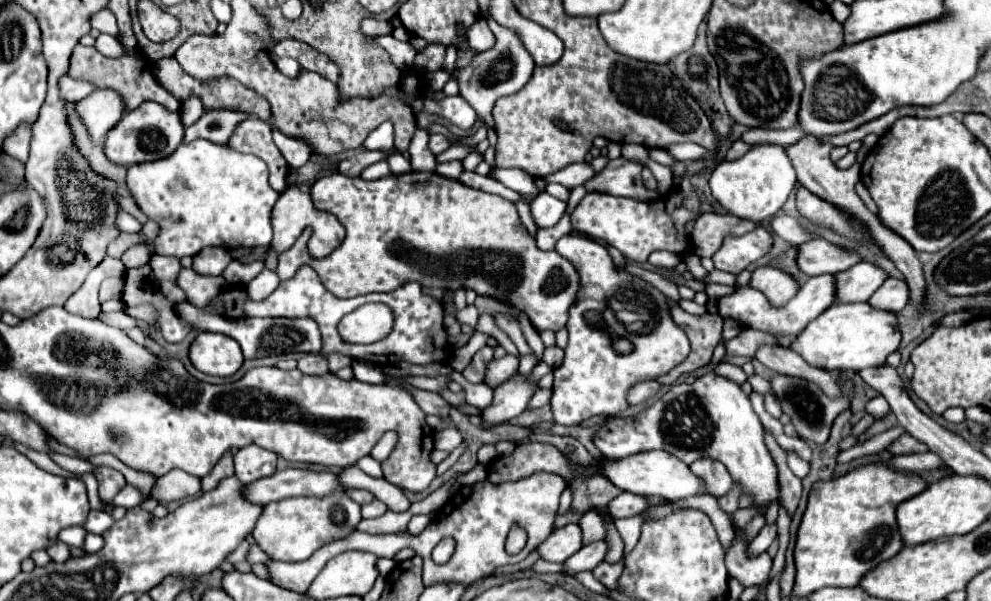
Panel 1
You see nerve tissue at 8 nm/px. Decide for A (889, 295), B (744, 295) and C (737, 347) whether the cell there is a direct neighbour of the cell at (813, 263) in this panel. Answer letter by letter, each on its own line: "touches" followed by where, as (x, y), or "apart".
A: apart
B: touches (820, 274)
C: apart

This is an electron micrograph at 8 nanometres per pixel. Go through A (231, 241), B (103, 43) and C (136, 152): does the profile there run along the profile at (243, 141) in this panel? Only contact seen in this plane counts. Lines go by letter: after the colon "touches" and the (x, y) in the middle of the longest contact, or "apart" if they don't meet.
A: touches (262, 160)
B: apart
C: apart

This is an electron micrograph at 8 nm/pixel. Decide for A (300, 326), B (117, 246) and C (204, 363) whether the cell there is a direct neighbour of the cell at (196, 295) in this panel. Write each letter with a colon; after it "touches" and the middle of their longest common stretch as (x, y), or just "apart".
A: touches (194, 305)
B: apart
C: apart

